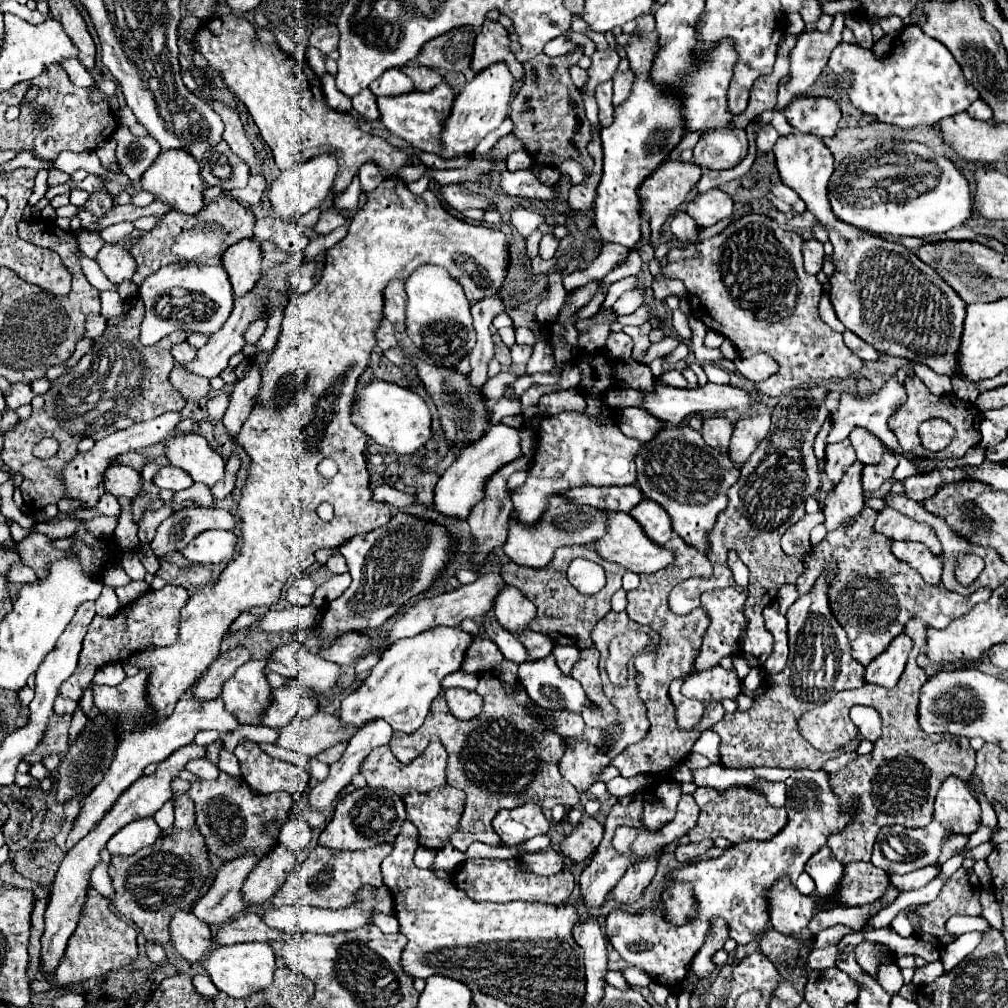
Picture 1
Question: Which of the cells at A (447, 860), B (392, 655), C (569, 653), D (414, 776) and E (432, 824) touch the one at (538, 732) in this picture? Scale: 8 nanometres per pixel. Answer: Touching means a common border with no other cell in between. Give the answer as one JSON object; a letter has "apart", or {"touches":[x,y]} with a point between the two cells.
{"A":{"touches":[456,847]},"B":{"touches":[424,719]},"C":"apart","D":{"touches":[422,753]},"E":{"touches":[462,811]}}

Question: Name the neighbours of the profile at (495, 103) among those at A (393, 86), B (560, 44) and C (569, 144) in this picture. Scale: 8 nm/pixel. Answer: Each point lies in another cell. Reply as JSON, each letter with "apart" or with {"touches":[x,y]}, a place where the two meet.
{"A":"apart","B":"apart","C":{"touches":[509,108]}}

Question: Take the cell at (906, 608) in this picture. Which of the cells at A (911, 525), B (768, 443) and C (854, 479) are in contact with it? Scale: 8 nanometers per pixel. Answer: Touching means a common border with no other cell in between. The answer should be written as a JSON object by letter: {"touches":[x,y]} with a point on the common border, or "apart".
{"A":{"touches":[878,531]},"B":{"touches":[800,573]},"C":{"touches":[848,522]}}

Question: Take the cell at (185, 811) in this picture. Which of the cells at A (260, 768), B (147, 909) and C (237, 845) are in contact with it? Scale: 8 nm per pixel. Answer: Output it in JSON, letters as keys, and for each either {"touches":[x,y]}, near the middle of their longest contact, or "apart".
{"A":"apart","B":{"touches":[183,829]},"C":{"touches":[194,808]}}

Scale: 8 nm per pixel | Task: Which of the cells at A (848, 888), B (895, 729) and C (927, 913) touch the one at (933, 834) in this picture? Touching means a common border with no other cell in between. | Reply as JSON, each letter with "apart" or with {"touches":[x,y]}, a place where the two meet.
{"A":{"touches":[880,867]},"B":{"touches":[875,842]},"C":"apart"}

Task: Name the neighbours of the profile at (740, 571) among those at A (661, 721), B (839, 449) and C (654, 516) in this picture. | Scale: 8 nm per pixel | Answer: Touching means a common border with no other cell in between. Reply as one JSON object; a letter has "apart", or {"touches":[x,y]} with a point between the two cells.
{"A":{"touches":[702,636]},"B":"apart","C":"apart"}

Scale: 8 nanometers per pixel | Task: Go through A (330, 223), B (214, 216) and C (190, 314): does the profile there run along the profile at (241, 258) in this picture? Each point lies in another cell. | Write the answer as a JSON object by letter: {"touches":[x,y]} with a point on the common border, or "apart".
{"A":"apart","B":{"touches":[233,244]},"C":{"touches":[228,278]}}

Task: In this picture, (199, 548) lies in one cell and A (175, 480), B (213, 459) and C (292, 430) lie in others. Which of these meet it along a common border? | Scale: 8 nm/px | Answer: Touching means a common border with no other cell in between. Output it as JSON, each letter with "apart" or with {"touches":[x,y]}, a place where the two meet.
{"A":"apart","B":"apart","C":{"touches":[235,554]}}

